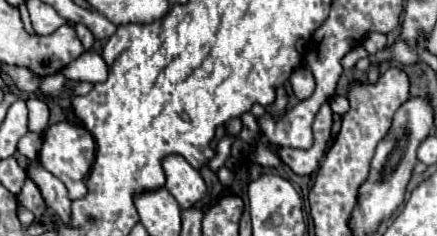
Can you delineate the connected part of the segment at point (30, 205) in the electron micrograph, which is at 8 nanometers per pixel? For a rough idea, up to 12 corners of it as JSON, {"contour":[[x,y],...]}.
{"contour":[[25,179],[17,201],[35,217],[47,211],[47,205],[31,179]]}

